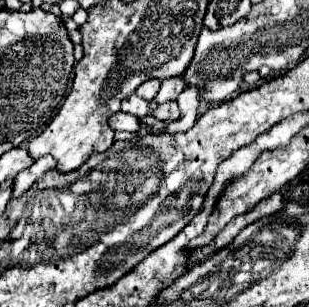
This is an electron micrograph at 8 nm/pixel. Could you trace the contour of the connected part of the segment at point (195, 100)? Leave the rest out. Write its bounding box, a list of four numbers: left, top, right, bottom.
[165,85,201,133]

